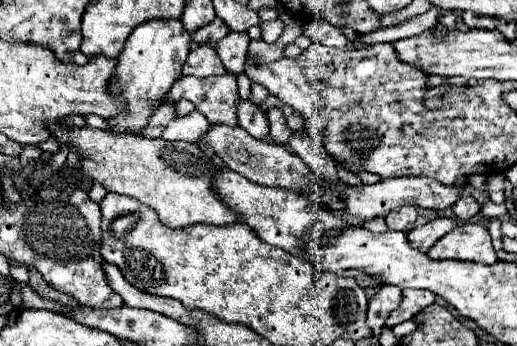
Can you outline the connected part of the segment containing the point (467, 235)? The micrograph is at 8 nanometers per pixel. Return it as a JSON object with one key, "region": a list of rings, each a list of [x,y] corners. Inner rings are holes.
{"region":[[[464,223],[454,227],[448,235],[438,239],[428,251],[430,259],[456,259],[456,261],[476,261],[476,263],[494,263],[496,251],[492,247],[490,233],[482,225]]]}

